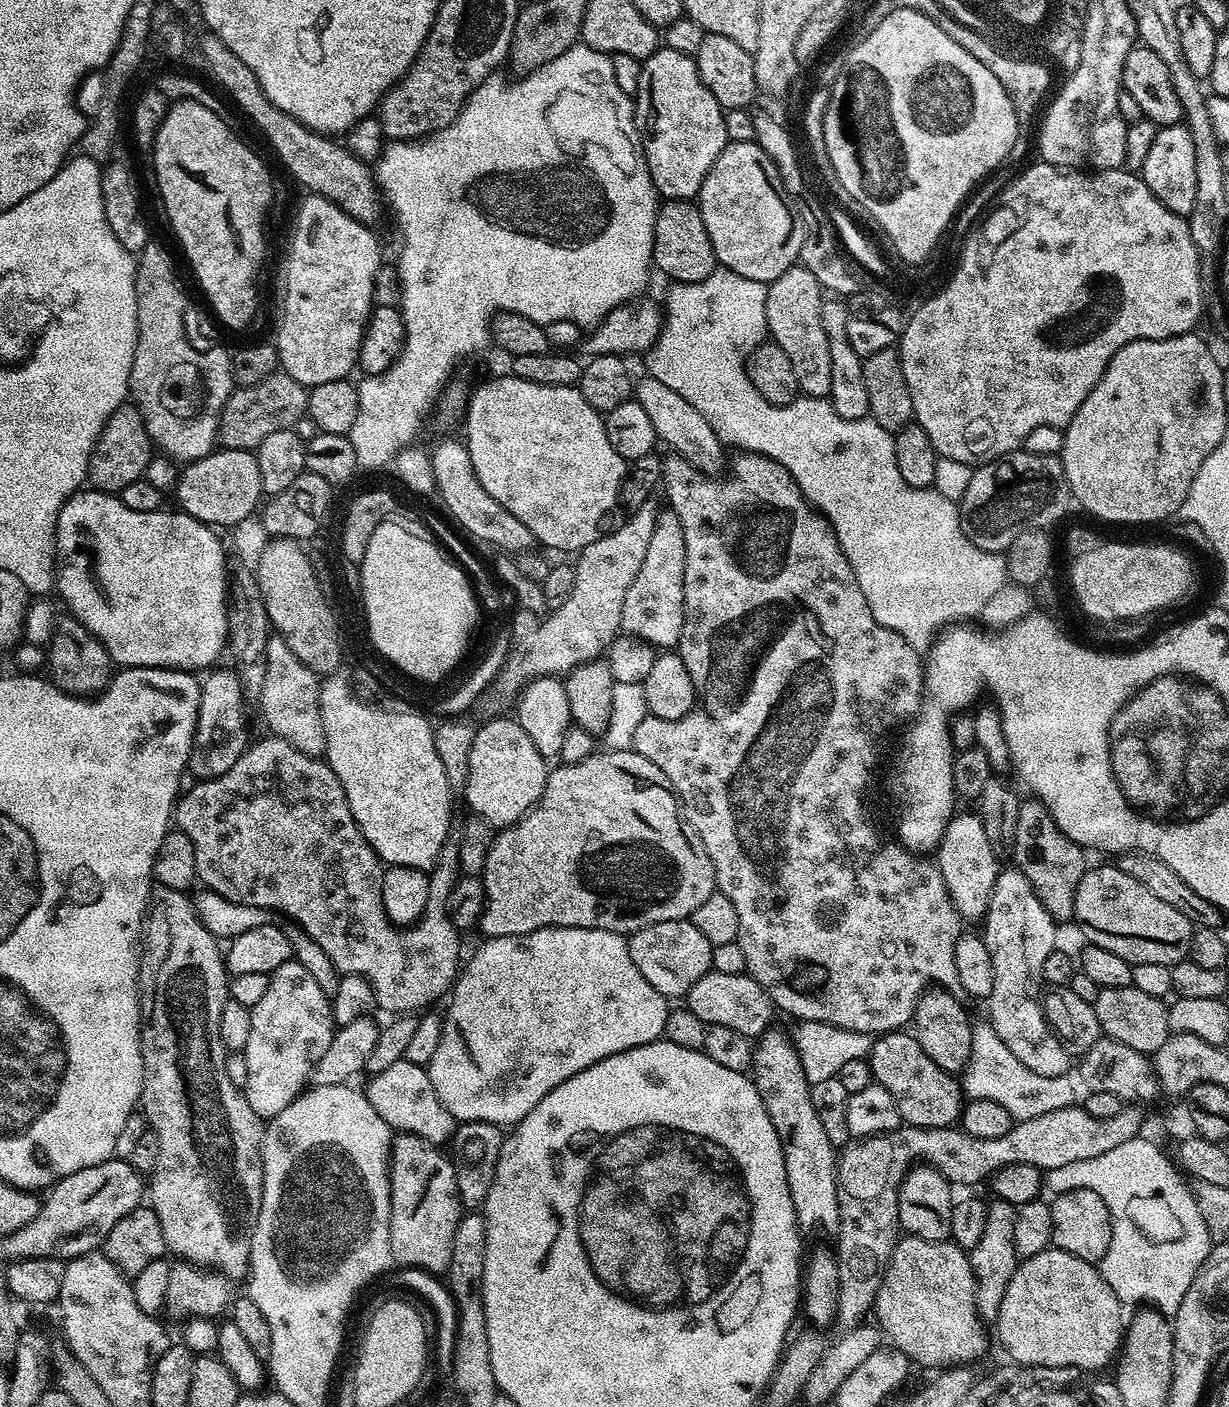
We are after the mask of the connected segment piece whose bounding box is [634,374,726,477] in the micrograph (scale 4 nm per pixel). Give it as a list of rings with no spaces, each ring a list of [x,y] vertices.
[[[650,374],[645,375],[645,380],[635,385],[635,399],[639,400],[641,406],[650,414],[650,422],[654,425],[656,439],[661,445],[669,444],[673,448],[675,455],[681,460],[690,462],[700,472],[705,472],[710,477],[715,477],[724,468],[725,445],[720,443],[719,438],[710,430],[710,422],[682,398],[682,394],[677,394],[675,390],[670,390],[670,386],[658,382]]]

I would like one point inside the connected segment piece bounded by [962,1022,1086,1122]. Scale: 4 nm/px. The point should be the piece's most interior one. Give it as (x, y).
(993, 1074)

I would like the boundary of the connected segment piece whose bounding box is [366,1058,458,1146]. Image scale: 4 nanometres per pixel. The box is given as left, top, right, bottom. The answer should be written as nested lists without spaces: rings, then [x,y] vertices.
[[[401,1058],[386,1070],[375,1073],[372,1082],[366,1087],[366,1095],[370,1106],[378,1110],[378,1114],[386,1121],[389,1128],[397,1133],[410,1132],[421,1136],[437,1146],[444,1146],[456,1133],[458,1121],[452,1117],[450,1110],[438,1102],[438,1094],[434,1094],[434,1086],[430,1086],[430,1078],[425,1065],[415,1064]]]

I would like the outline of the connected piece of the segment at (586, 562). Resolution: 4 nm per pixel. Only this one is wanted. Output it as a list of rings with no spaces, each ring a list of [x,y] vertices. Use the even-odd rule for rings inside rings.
[[[640,504],[636,513],[625,524],[617,526],[613,532],[605,531],[590,546],[581,548],[575,561],[576,585],[570,590],[570,598],[562,602],[562,606],[551,609],[547,619],[550,622],[550,654],[546,654],[546,670],[559,670],[567,674],[583,664],[585,660],[595,660],[607,653],[612,641],[621,631],[622,602],[626,598],[626,590],[634,586],[634,578],[638,578],[638,570],[642,570],[642,562],[646,559],[646,550],[650,547],[650,534],[654,534],[654,526],[658,508],[652,504]]]

